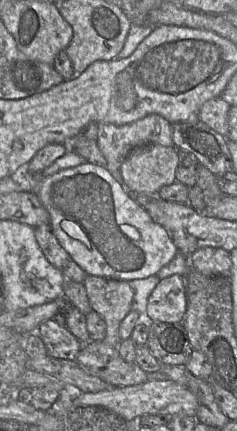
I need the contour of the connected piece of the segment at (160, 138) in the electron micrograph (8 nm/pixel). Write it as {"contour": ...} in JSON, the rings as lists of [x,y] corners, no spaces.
{"contour":[[[150,114],[126,125],[99,123],[98,147],[106,159],[107,169],[120,169],[128,154],[145,144],[172,146],[171,124],[162,116]]]}

